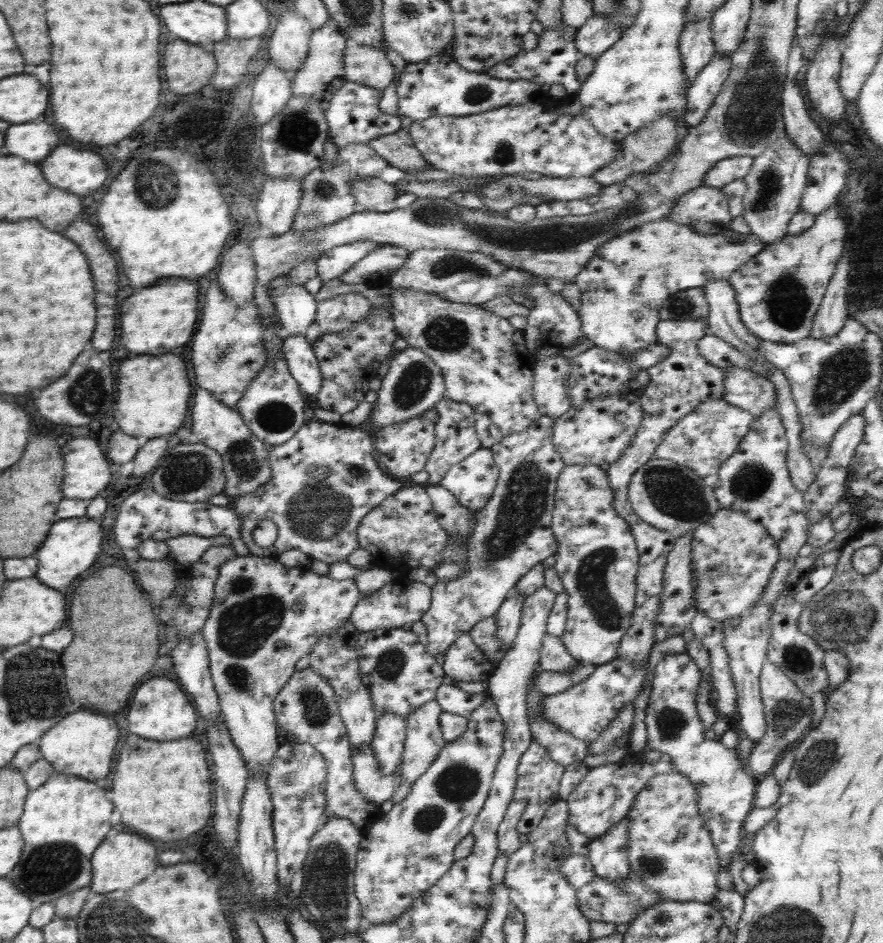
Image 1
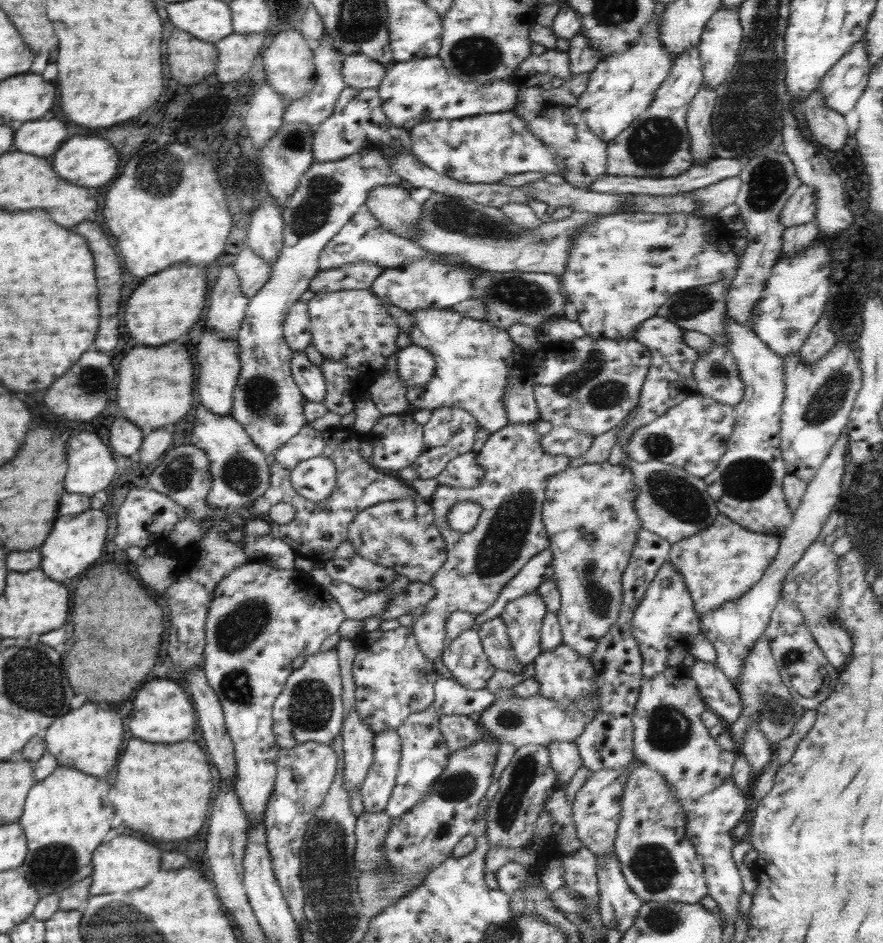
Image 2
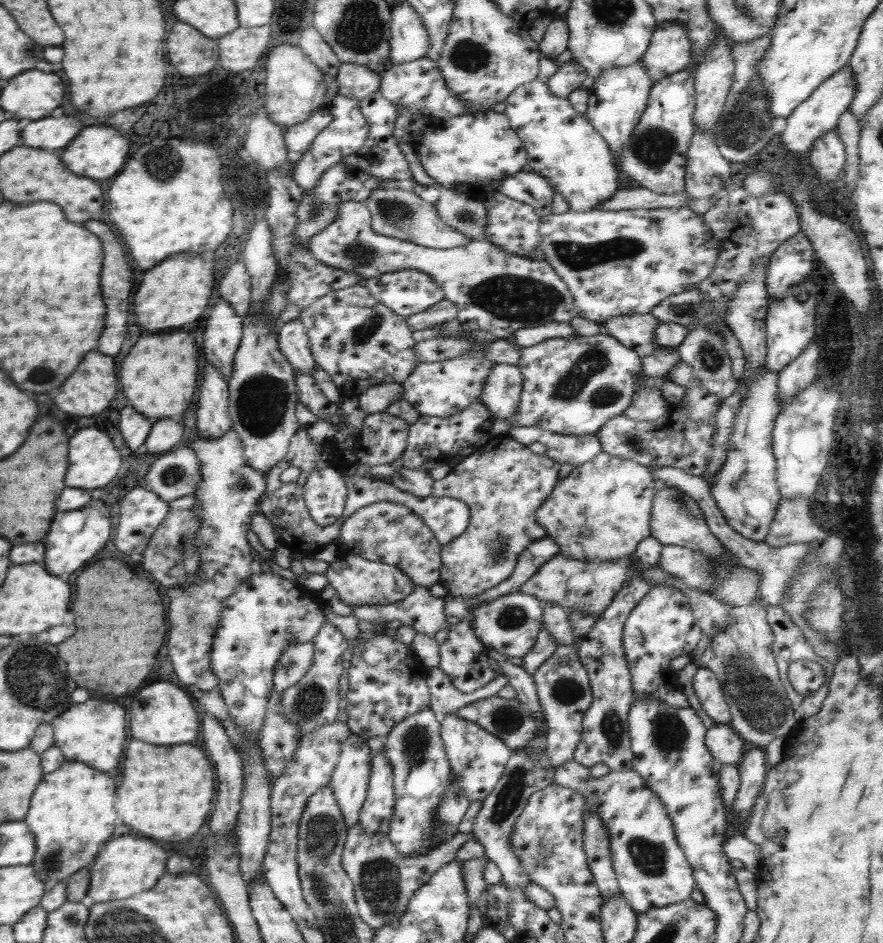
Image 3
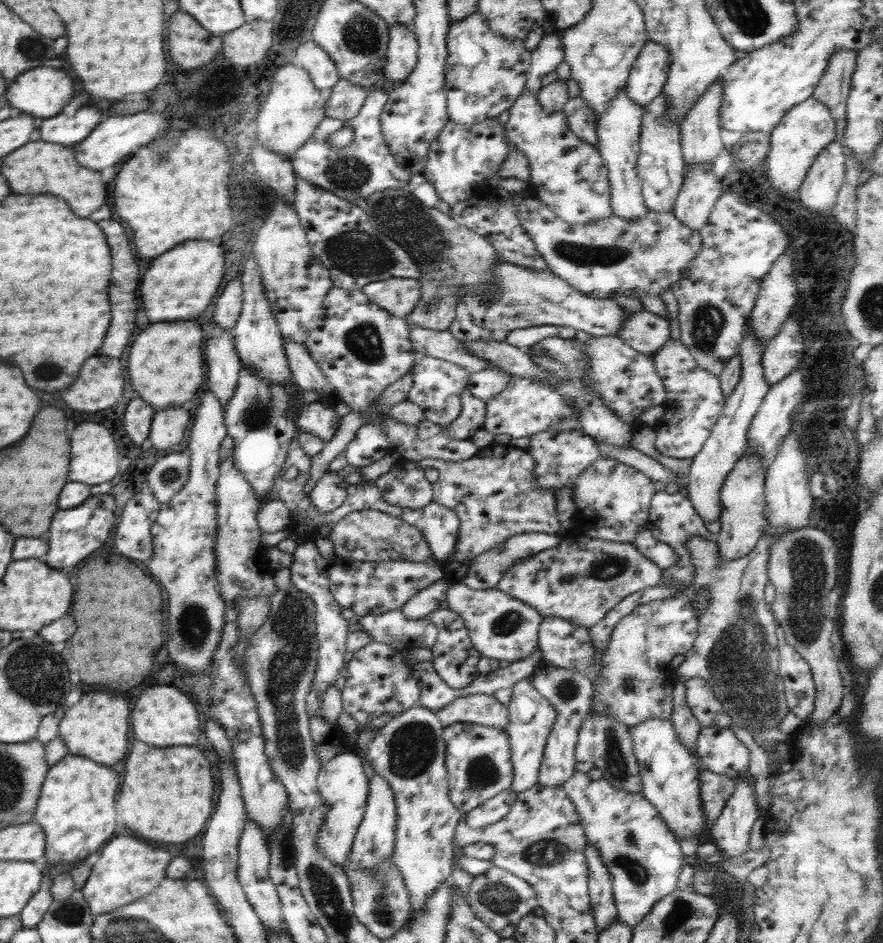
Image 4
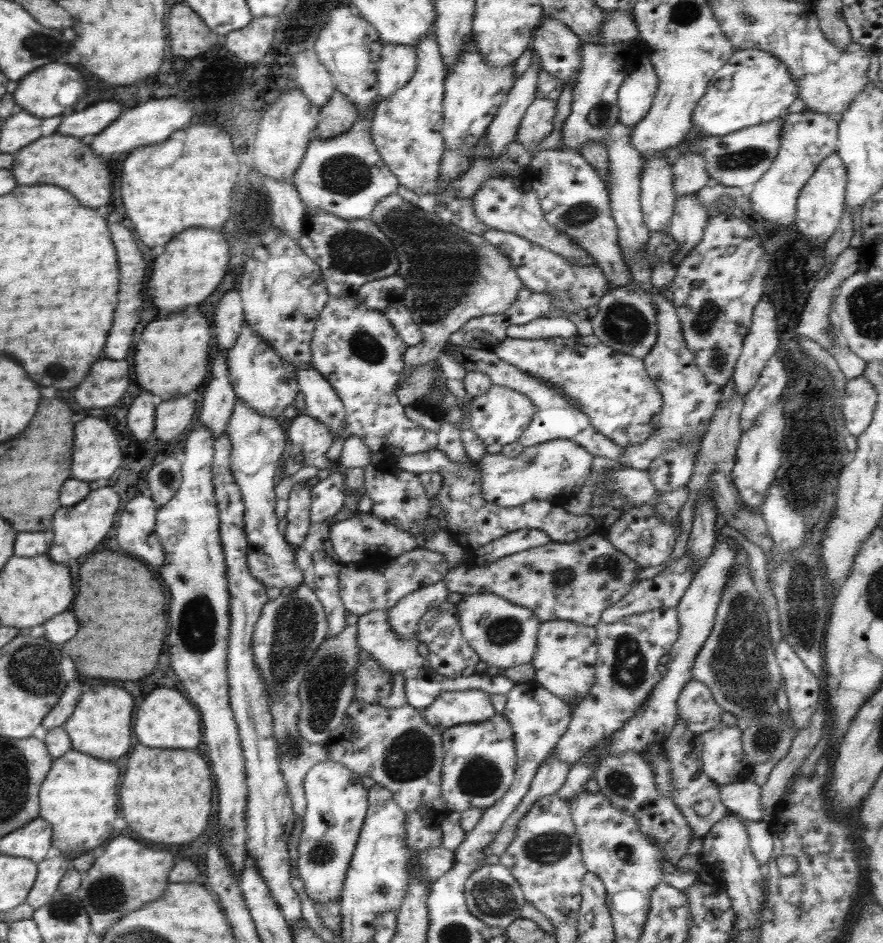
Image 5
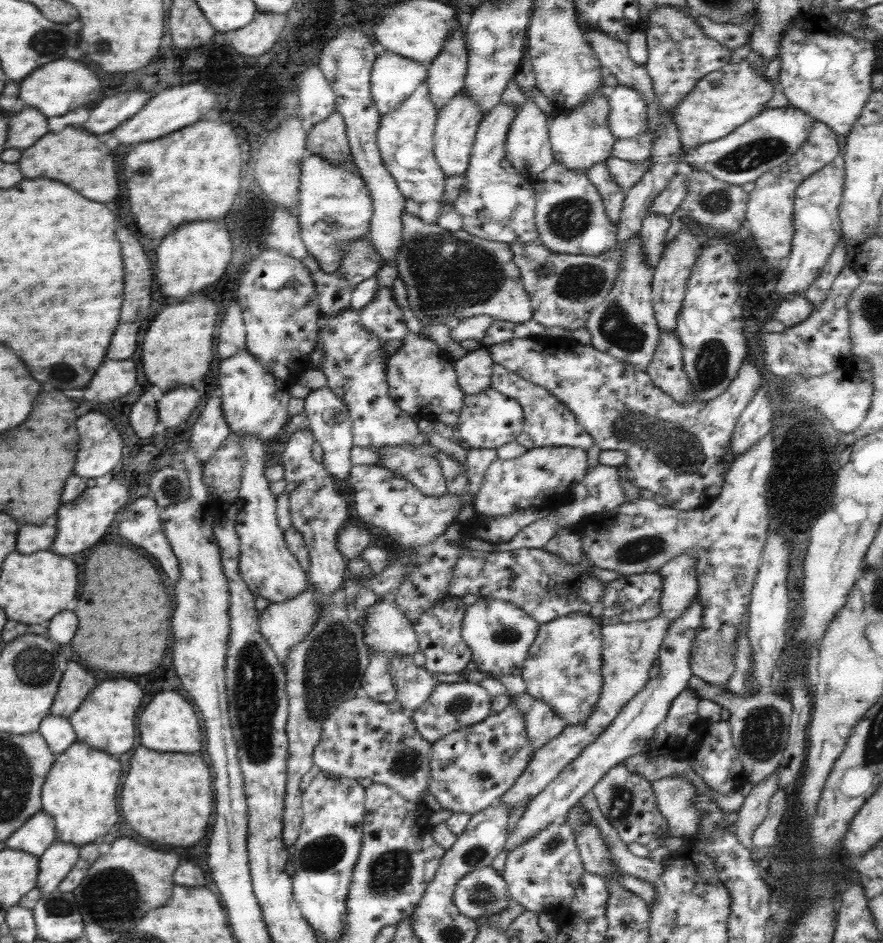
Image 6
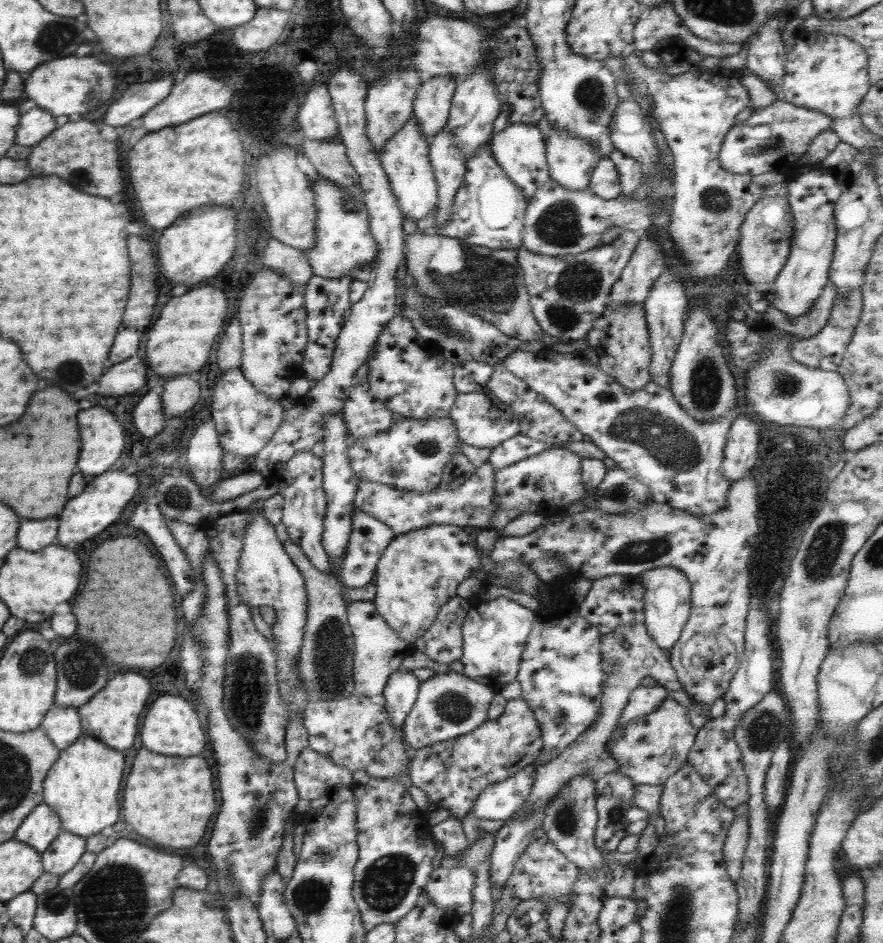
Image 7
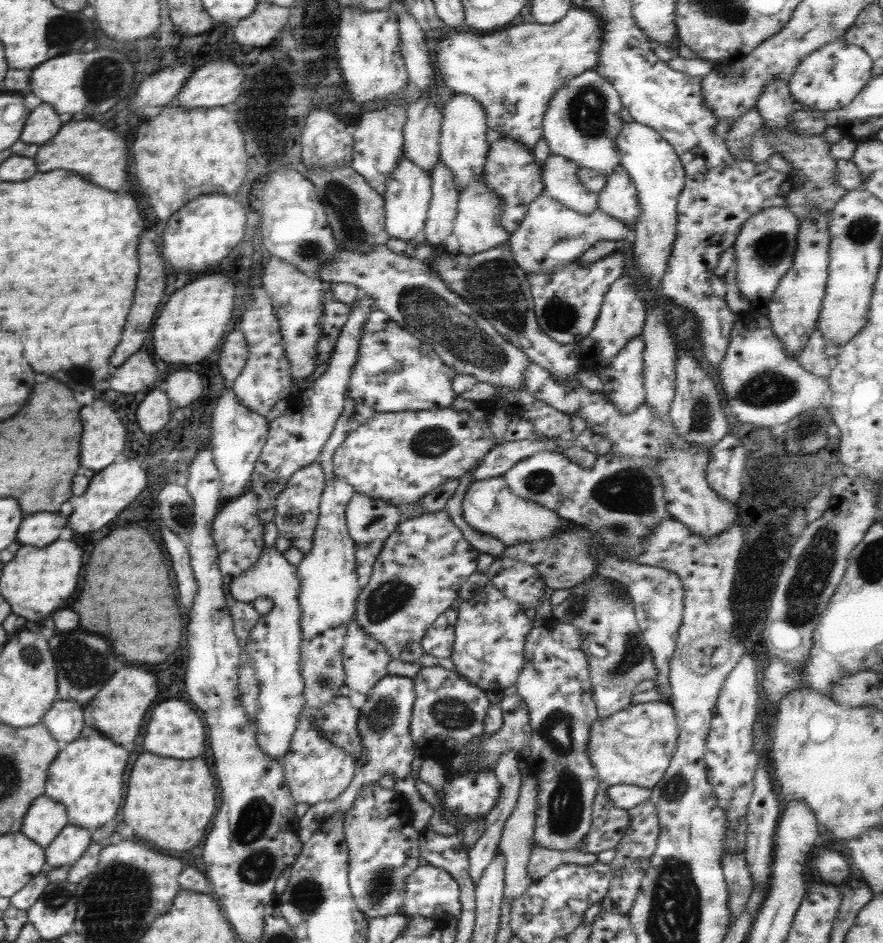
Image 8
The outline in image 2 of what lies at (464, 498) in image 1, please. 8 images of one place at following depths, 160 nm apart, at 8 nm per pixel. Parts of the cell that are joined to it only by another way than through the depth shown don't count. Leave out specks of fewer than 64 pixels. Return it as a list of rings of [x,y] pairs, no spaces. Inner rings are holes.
[[[474,451],[456,456],[447,463],[435,480],[439,484],[446,484],[460,490],[478,486],[484,478],[484,469],[476,463],[476,458],[478,454]]]

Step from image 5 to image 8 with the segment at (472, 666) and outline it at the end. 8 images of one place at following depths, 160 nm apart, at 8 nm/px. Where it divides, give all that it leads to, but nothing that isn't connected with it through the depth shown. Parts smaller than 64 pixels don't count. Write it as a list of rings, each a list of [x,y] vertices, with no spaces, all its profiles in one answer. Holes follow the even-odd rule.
[[[445,610],[428,628],[421,640],[423,651],[436,658],[448,658],[454,644],[454,625],[457,621],[457,610]]]

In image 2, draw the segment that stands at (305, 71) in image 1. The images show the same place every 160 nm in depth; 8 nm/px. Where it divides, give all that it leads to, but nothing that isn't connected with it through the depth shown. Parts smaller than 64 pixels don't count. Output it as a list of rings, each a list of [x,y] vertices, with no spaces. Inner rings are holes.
[[[327,35],[323,36],[316,44],[317,47],[314,48],[315,52],[313,53],[315,62],[314,89],[308,95],[297,98],[288,105],[283,114],[283,122],[305,122],[314,127],[319,125],[332,114],[340,93],[346,87],[341,73],[343,63],[336,59],[340,55],[339,50],[330,44]]]

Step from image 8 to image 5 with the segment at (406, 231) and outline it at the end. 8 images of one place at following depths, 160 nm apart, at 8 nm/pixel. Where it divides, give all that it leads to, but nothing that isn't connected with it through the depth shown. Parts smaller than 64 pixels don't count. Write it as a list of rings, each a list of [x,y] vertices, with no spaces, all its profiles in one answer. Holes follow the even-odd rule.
[[[431,30],[426,36],[419,40],[416,46],[417,67],[415,75],[412,79],[400,88],[400,91],[394,93],[393,97],[380,100],[376,106],[376,113],[371,118],[371,135],[374,146],[380,153],[382,162],[390,169],[392,174],[397,176],[400,186],[405,186],[408,190],[412,190],[416,194],[438,194],[440,163],[445,144],[441,135],[443,121],[443,98],[445,92],[445,66],[443,56],[440,54],[437,43],[437,36]]]

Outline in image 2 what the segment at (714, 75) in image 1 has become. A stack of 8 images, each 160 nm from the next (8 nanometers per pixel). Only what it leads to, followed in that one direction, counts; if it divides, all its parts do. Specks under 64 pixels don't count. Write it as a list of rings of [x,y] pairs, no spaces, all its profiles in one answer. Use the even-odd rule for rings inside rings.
[[[703,84],[690,103],[686,122],[690,135],[690,154],[693,164],[710,162],[713,157],[712,113],[716,104],[717,91]]]

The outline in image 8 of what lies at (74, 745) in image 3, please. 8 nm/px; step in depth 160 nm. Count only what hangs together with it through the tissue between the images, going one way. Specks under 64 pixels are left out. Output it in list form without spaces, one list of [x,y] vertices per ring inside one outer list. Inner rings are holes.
[[[122,668],[108,680],[108,684],[104,684],[104,688],[99,690],[92,701],[84,705],[85,726],[103,732],[108,738],[116,741],[116,744],[132,750],[136,736],[140,734],[144,716],[154,704],[156,696],[158,682],[154,674],[138,668]]]

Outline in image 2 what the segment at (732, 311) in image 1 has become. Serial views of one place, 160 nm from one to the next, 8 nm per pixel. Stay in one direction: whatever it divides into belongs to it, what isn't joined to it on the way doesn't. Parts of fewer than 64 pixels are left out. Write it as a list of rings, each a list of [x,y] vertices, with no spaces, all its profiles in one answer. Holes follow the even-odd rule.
[[[725,313],[727,344],[734,355],[740,378],[744,383],[744,396],[734,405],[736,426],[728,440],[728,448],[718,466],[704,478],[707,492],[720,513],[737,522],[750,532],[781,537],[792,524],[793,512],[784,499],[783,479],[786,463],[782,457],[781,404],[784,398],[784,361],[747,326],[738,324]]]

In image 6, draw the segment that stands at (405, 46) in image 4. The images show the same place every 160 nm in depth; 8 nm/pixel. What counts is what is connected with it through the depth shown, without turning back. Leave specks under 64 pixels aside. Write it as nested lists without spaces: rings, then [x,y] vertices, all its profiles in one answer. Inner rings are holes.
[[[380,49],[371,72],[374,106],[384,116],[397,108],[427,78],[428,65]]]

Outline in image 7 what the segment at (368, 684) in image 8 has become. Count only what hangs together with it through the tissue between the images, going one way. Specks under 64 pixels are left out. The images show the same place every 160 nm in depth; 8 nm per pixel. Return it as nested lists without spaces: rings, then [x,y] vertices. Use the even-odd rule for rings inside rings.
[[[370,601],[348,602],[347,619],[354,639],[354,650],[351,660],[353,663],[355,694],[370,698],[381,696],[384,694],[383,690],[388,682],[388,677],[392,672],[402,668],[402,660],[413,649],[385,623],[382,615]]]

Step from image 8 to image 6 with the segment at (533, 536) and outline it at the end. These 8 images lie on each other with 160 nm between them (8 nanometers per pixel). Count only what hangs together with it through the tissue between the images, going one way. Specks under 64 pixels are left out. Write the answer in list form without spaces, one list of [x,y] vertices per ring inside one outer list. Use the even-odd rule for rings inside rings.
[[[471,448],[468,450],[466,458],[468,469],[465,471],[466,477],[468,477],[466,492],[462,496],[454,496],[454,494],[447,492],[444,496],[438,496],[438,498],[436,496],[425,496],[410,481],[383,466],[352,465],[348,489],[354,493],[354,499],[351,502],[356,511],[353,514],[360,517],[368,525],[386,530],[387,537],[395,547],[406,550],[416,545],[432,542],[444,532],[445,528],[448,528],[454,522],[458,522],[457,516],[465,504],[472,502],[473,505],[476,492],[484,481],[484,474],[487,473],[488,467],[492,465],[496,458],[496,449]],[[406,504],[412,504],[417,508],[412,516],[406,516],[402,511]]]

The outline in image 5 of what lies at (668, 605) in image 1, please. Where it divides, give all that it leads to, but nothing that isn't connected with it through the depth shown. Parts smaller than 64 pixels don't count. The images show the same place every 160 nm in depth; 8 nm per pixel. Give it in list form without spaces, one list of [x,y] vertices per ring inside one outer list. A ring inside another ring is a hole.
[[[656,608],[625,616],[612,624],[600,620],[594,627],[599,640],[594,684],[586,699],[572,708],[570,724],[551,750],[551,754],[570,765],[597,740],[619,731],[637,713],[654,690],[654,685],[663,677],[658,671],[660,658],[676,642],[680,623],[675,608]]]

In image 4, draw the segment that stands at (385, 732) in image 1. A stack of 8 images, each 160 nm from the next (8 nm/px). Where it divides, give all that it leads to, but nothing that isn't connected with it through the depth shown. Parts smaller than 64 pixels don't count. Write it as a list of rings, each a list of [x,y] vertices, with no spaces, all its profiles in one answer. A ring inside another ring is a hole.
[[[379,774],[375,775],[369,780],[365,813],[353,840],[349,854],[349,866],[353,866],[353,868],[376,868],[383,860],[391,859],[397,823],[396,811],[395,798],[388,781]]]

